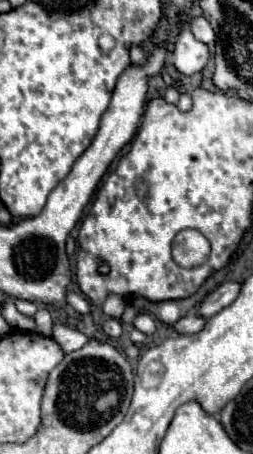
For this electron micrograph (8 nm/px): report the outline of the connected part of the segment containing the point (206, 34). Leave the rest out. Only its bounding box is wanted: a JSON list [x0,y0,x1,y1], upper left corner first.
[189,16,215,44]

